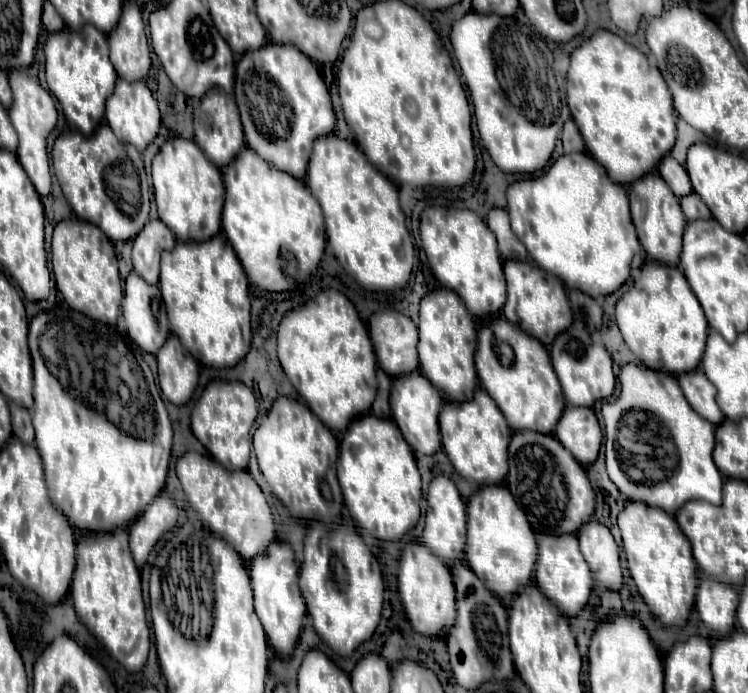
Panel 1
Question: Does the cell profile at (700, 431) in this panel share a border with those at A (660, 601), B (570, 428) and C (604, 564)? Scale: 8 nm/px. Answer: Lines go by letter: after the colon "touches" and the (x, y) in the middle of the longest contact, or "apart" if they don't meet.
A: touches (651, 506)
B: touches (603, 440)
C: apart

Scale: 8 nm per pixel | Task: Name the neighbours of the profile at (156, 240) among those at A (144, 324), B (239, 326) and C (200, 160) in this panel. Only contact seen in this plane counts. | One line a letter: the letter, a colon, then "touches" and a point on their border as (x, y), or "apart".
A: touches (144, 279)
B: touches (160, 261)
C: touches (168, 226)

